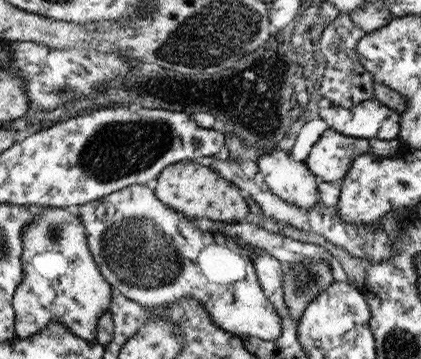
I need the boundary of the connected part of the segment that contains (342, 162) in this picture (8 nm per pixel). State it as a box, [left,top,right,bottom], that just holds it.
[306,129,404,182]

